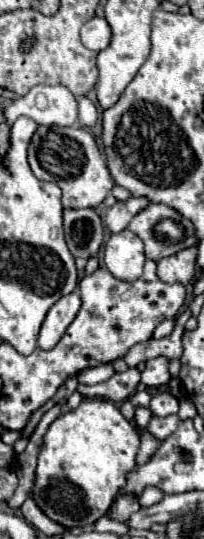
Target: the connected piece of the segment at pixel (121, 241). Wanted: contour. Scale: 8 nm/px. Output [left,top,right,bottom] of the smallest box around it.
[104,231,144,281]

